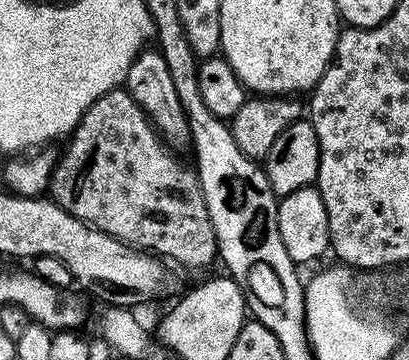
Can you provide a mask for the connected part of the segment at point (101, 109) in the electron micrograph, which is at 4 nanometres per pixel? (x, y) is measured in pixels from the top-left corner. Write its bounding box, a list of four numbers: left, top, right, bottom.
[47,87,218,268]

